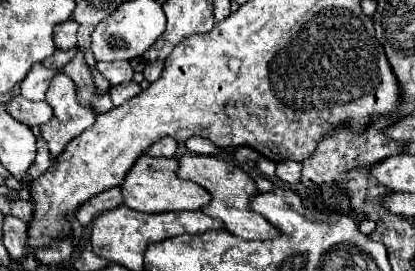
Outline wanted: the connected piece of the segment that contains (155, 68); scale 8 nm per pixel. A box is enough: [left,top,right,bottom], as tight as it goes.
[143,61,163,83]

